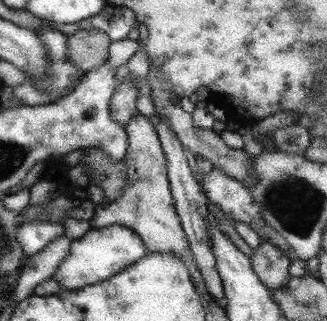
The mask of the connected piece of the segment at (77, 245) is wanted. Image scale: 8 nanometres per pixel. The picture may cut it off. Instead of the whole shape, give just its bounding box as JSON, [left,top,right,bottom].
[51,224,147,290]

